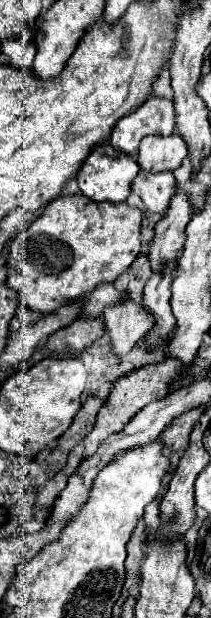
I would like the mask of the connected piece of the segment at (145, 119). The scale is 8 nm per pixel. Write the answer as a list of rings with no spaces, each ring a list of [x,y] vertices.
[[[150,98],[132,114],[120,118],[112,130],[112,146],[136,156],[144,136],[170,136],[176,126],[176,110],[170,100]]]

